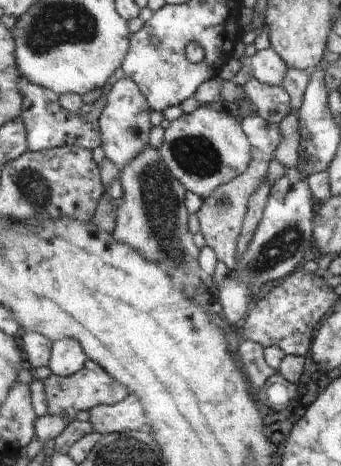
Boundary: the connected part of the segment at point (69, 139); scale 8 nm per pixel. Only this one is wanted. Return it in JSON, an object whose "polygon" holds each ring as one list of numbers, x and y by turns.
{"polygon":[[20,76,18,92,22,96,20,117,27,132,26,140,30,151,62,147,63,145,78,146,85,150,93,150,101,146,99,122,83,122,76,114,68,113,60,107,59,96,52,90,36,86,30,80]]}

